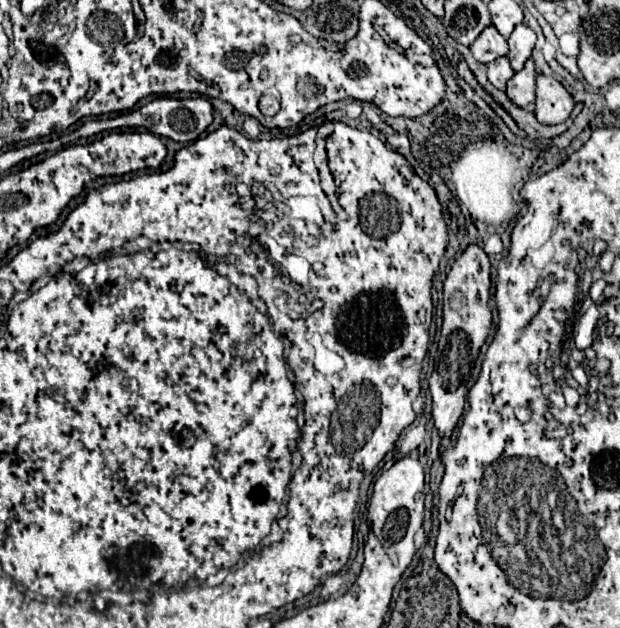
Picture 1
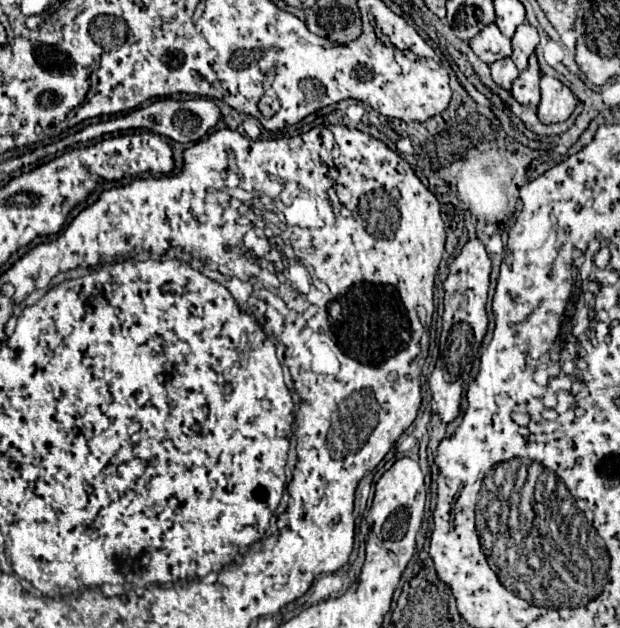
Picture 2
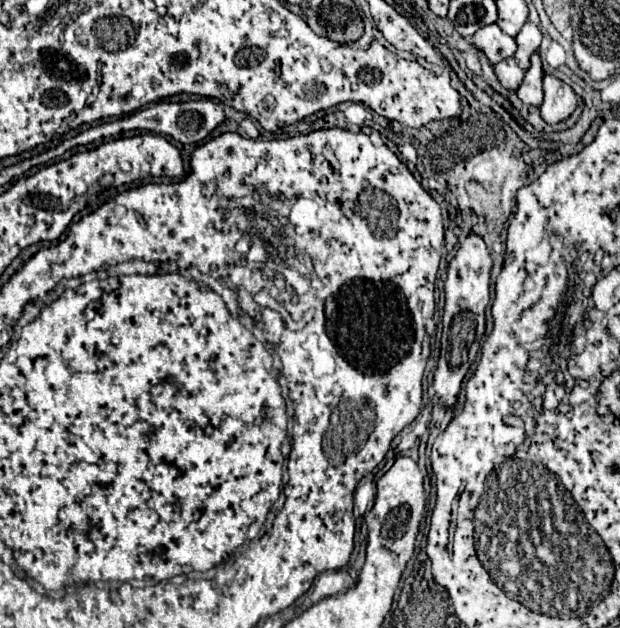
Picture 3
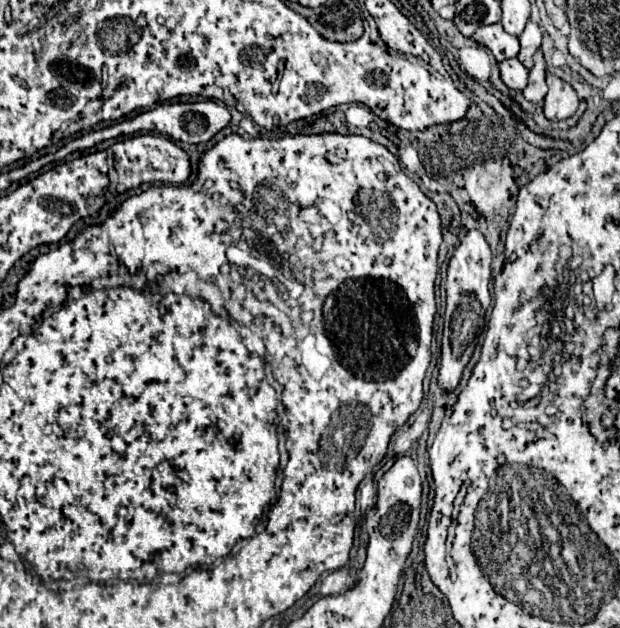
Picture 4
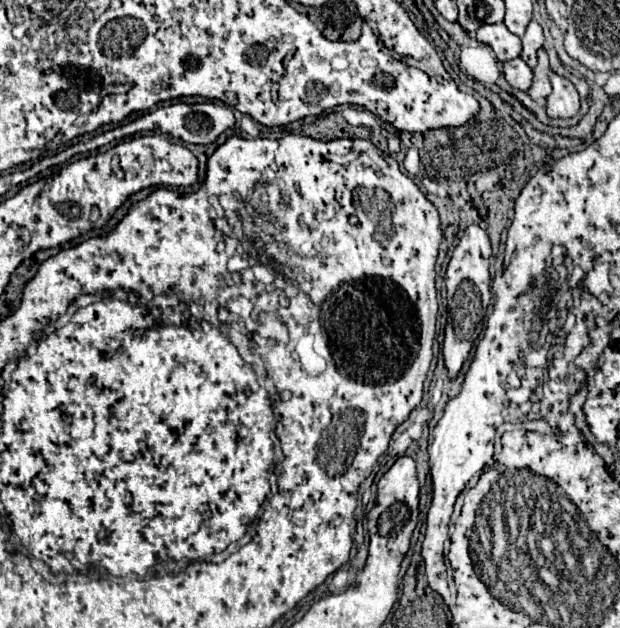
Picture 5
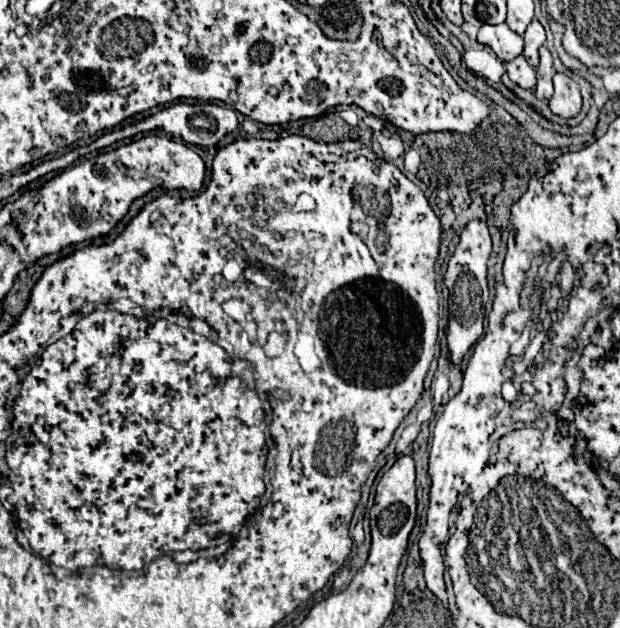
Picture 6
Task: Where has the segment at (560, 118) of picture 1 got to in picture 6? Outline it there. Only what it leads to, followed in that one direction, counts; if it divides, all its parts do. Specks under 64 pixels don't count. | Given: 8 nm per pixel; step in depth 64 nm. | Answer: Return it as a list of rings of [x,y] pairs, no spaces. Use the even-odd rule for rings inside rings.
[[[556,74],[554,76],[554,94],[548,106],[552,114],[556,116],[562,116],[562,118],[576,116],[582,108],[582,96],[580,96],[578,84],[566,74]]]

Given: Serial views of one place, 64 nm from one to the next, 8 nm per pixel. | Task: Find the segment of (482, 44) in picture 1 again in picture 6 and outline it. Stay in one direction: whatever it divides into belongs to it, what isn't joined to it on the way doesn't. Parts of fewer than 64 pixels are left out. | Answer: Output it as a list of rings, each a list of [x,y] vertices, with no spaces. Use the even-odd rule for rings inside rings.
[[[484,24],[478,32],[478,42],[492,48],[494,54],[502,62],[510,62],[522,54],[524,40],[516,32],[512,32],[506,24]]]

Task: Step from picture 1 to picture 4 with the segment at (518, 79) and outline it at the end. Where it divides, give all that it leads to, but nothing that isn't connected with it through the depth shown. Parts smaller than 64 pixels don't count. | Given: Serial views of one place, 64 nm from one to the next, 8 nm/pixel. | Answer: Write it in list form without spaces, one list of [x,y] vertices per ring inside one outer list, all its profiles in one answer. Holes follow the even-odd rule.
[[[538,50],[534,54],[534,66],[528,74],[528,86],[522,90],[524,98],[528,102],[534,102],[534,104],[542,104],[546,92],[548,92],[548,86],[546,86],[546,80],[544,80],[544,74],[546,74],[546,62],[544,62],[544,56],[542,52]]]

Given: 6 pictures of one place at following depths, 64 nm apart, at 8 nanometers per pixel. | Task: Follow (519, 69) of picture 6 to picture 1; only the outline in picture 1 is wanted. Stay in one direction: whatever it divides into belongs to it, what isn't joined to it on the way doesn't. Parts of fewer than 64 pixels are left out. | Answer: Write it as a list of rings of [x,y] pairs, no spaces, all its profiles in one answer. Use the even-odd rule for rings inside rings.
[[[496,58],[494,62],[486,64],[488,68],[488,80],[498,88],[498,90],[504,90],[506,88],[506,82],[514,76],[514,70],[510,68],[508,64],[508,58]]]

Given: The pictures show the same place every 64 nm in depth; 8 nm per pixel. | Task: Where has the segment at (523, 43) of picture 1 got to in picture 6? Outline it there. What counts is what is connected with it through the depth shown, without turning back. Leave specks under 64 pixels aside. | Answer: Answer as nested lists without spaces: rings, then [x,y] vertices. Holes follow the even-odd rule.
[[[532,20],[524,32],[524,58],[530,66],[538,64],[538,48],[546,42],[546,32],[538,20]]]

